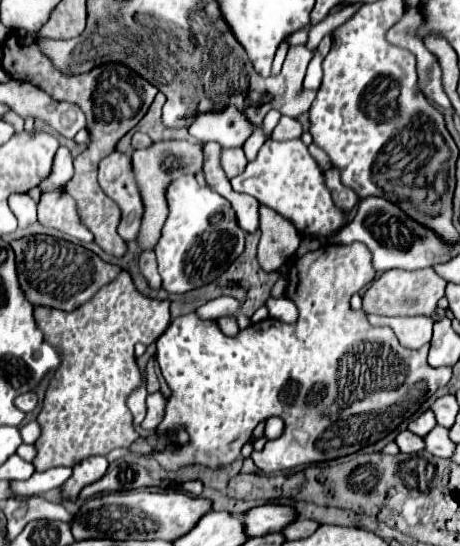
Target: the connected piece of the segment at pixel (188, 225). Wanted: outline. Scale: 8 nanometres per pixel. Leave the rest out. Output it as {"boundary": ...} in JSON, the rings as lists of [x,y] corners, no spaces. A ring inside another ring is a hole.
{"boundary":[[[194,175],[174,179],[166,189],[166,199],[168,219],[162,227],[160,243],[154,247],[158,273],[168,293],[186,293],[216,281],[242,255],[246,233],[238,227],[230,203],[210,187],[198,185]]]}

